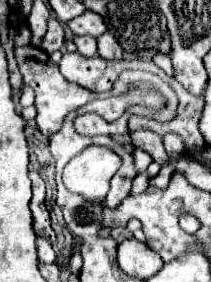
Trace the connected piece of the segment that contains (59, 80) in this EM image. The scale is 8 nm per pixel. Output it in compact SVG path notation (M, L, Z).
M34 46L16 48L16 62L18 62L18 68L24 76L24 82L28 82L36 92L36 110L38 110L36 124L44 136L52 136L56 130L60 130L60 124L68 112L84 106L86 102L90 102L94 98L98 98L98 94L94 94L94 92L74 84L74 82L68 82L60 74L56 64L52 64L50 60L44 60L44 50L40 50L40 48L34 48Z

